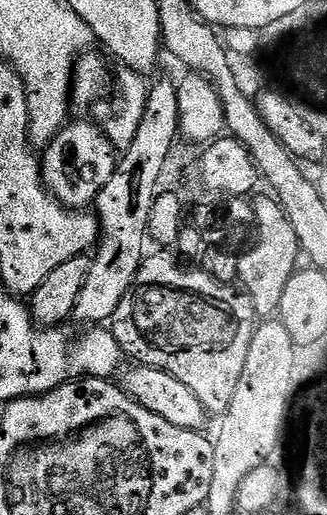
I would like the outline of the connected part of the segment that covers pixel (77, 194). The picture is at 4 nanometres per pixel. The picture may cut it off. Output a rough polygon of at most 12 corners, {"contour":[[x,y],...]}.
{"contour":[[97,122],[65,125],[43,150],[61,205],[84,211],[115,175]]}

